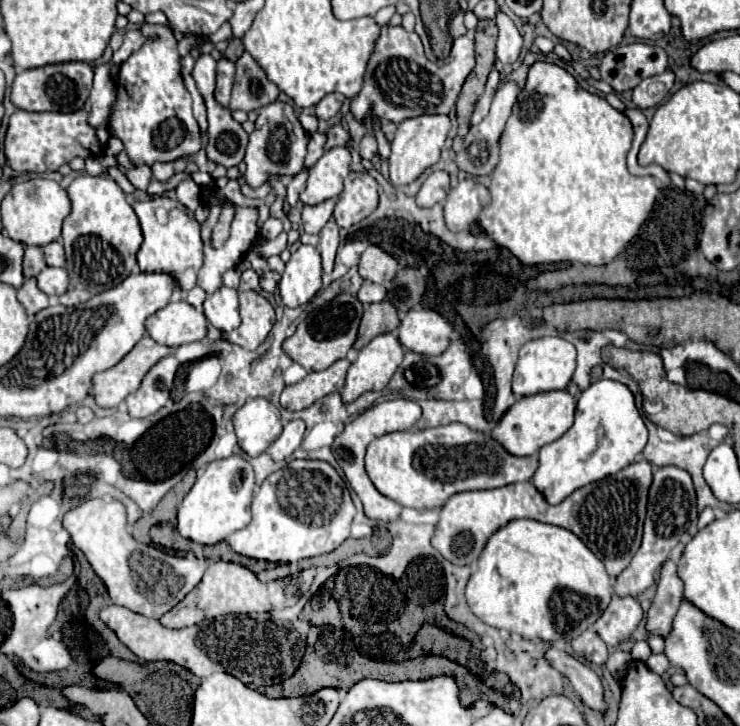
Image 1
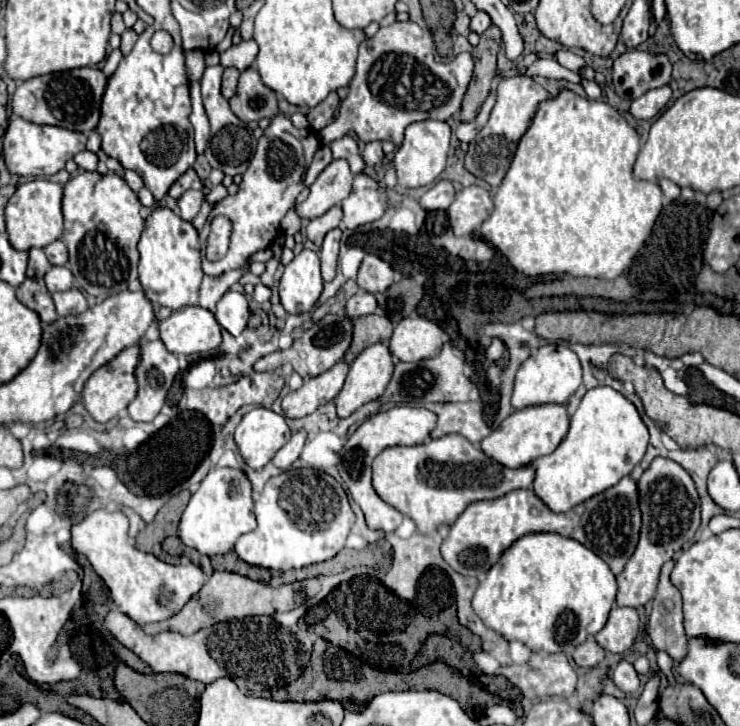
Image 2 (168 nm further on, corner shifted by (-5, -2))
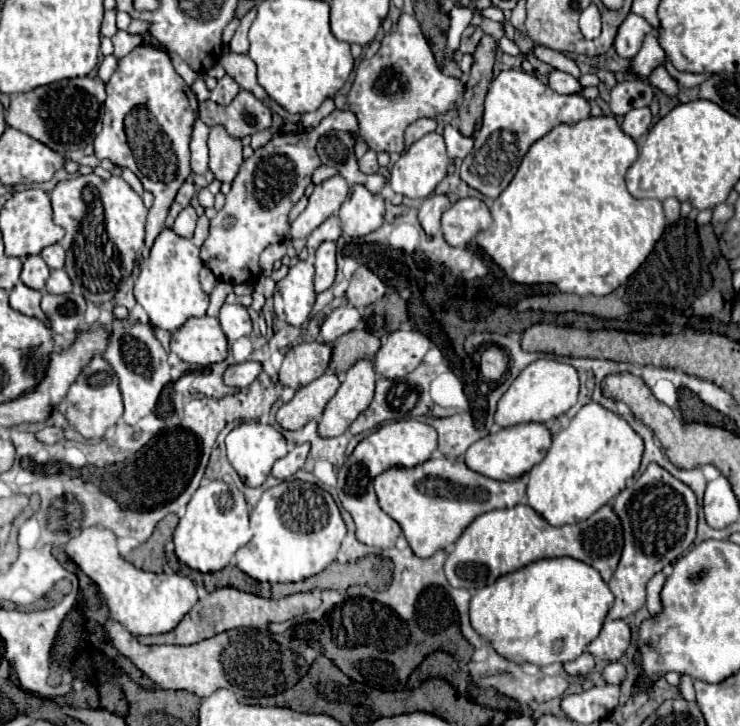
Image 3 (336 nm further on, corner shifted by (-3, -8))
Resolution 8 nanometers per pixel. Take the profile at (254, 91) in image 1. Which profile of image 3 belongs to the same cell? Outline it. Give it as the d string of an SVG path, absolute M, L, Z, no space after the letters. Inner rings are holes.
M240 91L236 99L226 107L216 105L212 99L202 101L200 119L208 127L224 125L228 135L236 139L244 139L272 125L270 109L260 99L256 99L250 91Z

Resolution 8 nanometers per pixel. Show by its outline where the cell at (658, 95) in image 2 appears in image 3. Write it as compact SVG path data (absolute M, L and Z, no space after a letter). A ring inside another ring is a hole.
M644 107L644 109L634 109L630 113L624 115L624 121L622 121L622 131L632 137L632 139L640 139L648 127L650 127L650 121L652 121L652 115L650 115L650 109Z

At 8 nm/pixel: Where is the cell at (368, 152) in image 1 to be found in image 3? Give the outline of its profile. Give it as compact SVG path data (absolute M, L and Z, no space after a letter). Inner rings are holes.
M366 151L364 157L358 161L360 171L362 173L378 173L378 161L376 161L376 153L374 151Z

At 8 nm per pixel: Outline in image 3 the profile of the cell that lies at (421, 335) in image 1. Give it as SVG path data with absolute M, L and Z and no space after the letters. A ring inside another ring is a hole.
M394 331L374 357L374 371L384 379L400 379L414 371L428 353L432 341L418 331Z

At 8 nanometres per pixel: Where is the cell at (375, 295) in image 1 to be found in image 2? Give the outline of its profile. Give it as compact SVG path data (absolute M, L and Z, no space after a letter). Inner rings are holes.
M360 289L352 299L346 303L346 315L348 317L360 317L360 315L370 315L370 313L380 313L380 305L372 293L366 293Z

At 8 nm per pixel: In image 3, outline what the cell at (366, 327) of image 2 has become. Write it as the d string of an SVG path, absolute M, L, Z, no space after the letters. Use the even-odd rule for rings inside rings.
M354 329L348 331L348 335L342 335L334 347L332 347L332 359L330 359L330 371L342 375L346 373L358 359L374 359L376 351L380 349L380 339L368 333L366 329Z

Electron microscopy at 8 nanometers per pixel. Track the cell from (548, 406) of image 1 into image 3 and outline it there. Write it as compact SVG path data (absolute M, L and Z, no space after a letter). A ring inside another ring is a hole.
M522 423L522 425L512 425L506 429L498 429L490 433L484 439L478 439L472 447L468 447L464 455L464 463L490 479L496 481L508 481L508 479L520 479L524 477L536 463L540 463L552 443L552 435L546 429L544 423Z

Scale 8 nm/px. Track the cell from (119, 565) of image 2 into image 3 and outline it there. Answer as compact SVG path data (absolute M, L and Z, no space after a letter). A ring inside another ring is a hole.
M88 527L64 547L66 555L98 585L110 617L122 623L132 635L158 635L172 631L180 619L196 605L196 585L186 575L148 573L126 563L116 547L116 535L108 529Z

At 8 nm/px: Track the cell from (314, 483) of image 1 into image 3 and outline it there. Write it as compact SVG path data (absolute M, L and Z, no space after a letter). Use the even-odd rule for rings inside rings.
M284 481L268 489L258 505L246 502L254 537L246 547L238 549L236 565L248 577L272 585L304 581L324 571L336 559L346 525L330 493L302 481Z

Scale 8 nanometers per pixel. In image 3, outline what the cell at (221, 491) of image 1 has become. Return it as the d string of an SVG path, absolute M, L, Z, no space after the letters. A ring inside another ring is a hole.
M202 481L174 531L176 557L200 573L224 569L232 561L234 553L250 539L252 531L248 525L246 499L234 485L226 485L224 481Z

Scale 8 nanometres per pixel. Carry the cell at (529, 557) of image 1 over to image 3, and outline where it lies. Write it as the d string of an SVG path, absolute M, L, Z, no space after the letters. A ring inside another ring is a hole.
M572 557L542 559L496 579L496 583L488 587L478 589L470 599L470 625L504 659L518 665L532 663L538 667L546 667L550 663L566 663L582 655L588 643L598 637L612 601L612 591L594 567Z

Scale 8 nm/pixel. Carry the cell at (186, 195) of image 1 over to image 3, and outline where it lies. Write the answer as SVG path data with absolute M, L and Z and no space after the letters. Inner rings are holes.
M188 205L188 207L184 207L182 211L180 211L180 215L176 217L176 221L174 221L174 231L176 231L176 235L180 235L180 237L186 237L186 239L192 239L192 235L194 235L194 229L196 229L196 219L198 219L198 215L196 215L196 211L194 211L194 207L192 205Z

